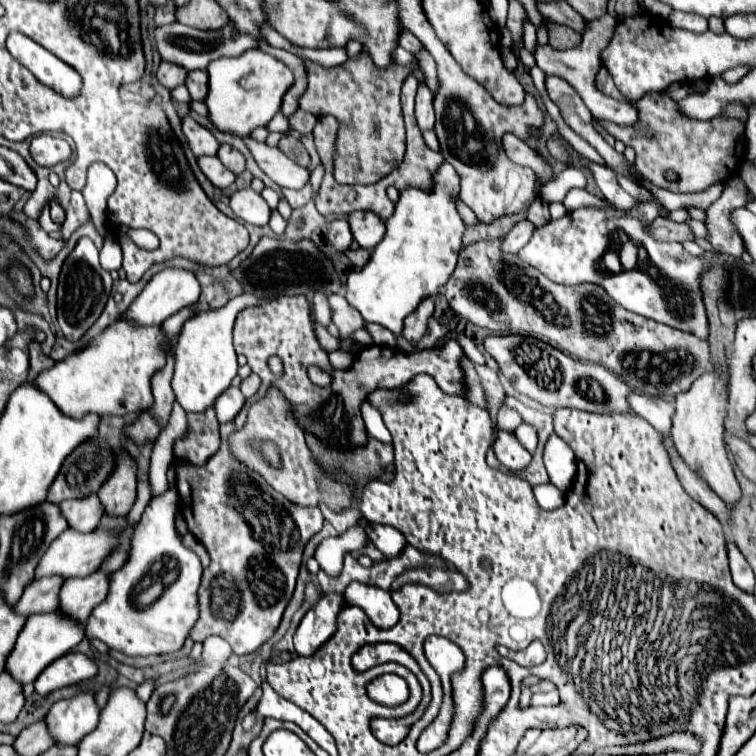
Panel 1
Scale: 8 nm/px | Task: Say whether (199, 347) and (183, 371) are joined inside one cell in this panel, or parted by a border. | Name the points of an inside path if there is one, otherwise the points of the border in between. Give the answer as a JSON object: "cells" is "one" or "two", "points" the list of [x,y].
{"cells":"one","points":[[187,358]]}

